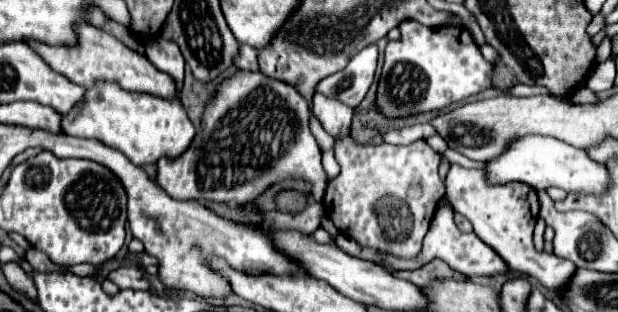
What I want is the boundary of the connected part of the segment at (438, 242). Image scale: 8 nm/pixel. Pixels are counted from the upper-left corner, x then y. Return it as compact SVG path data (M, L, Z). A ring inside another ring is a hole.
M445 203L445 205L441 205L441 207L437 209L437 213L435 213L435 217L433 217L433 221L431 221L431 227L429 227L429 231L427 231L427 235L425 235L423 251L419 253L419 259L411 259L411 261L395 259L395 257L391 257L391 255L387 255L387 253L371 251L369 247L359 247L359 243L347 239L345 235L339 235L337 245L339 245L343 251L347 251L349 255L353 255L353 257L367 259L367 261L373 261L373 263L385 261L391 269L417 269L417 267L425 265L427 261L439 257L439 259L443 259L447 265L451 265L455 271L463 273L463 275L471 275L471 277L473 277L473 275L493 277L493 275L503 275L503 273L507 273L507 271L509 271L507 263L505 263L487 243L483 243L475 233L463 233L463 231L459 231L457 225L455 225L455 221L453 221L453 215L455 215L455 211L453 211L451 203Z

